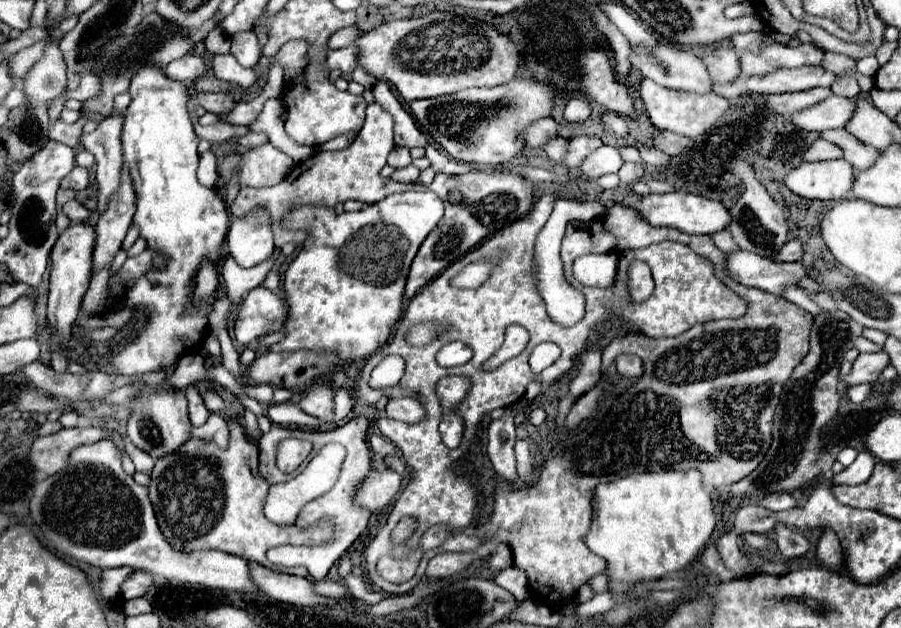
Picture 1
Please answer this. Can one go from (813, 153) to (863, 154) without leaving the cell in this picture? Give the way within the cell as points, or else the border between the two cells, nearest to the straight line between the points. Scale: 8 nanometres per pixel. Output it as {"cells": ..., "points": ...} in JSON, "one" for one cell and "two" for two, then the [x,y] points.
{"cells":"two","points":[[820,138],[826,139],[827,141],[833,142],[835,143],[835,145],[841,147],[844,153],[844,158]]}

